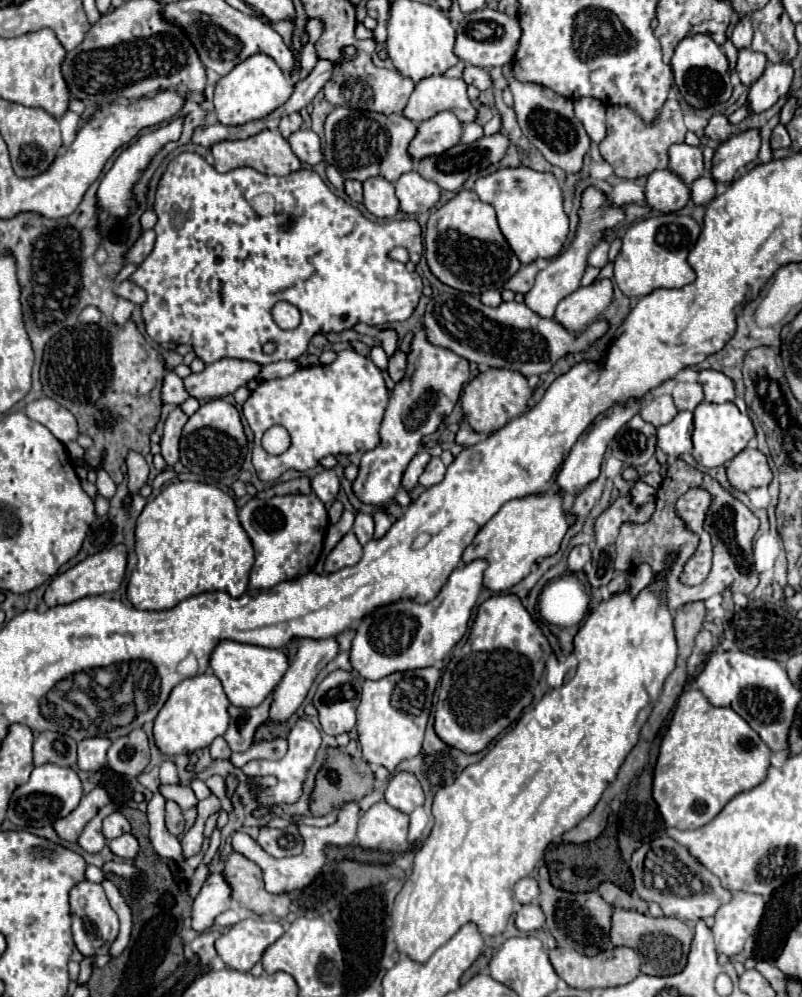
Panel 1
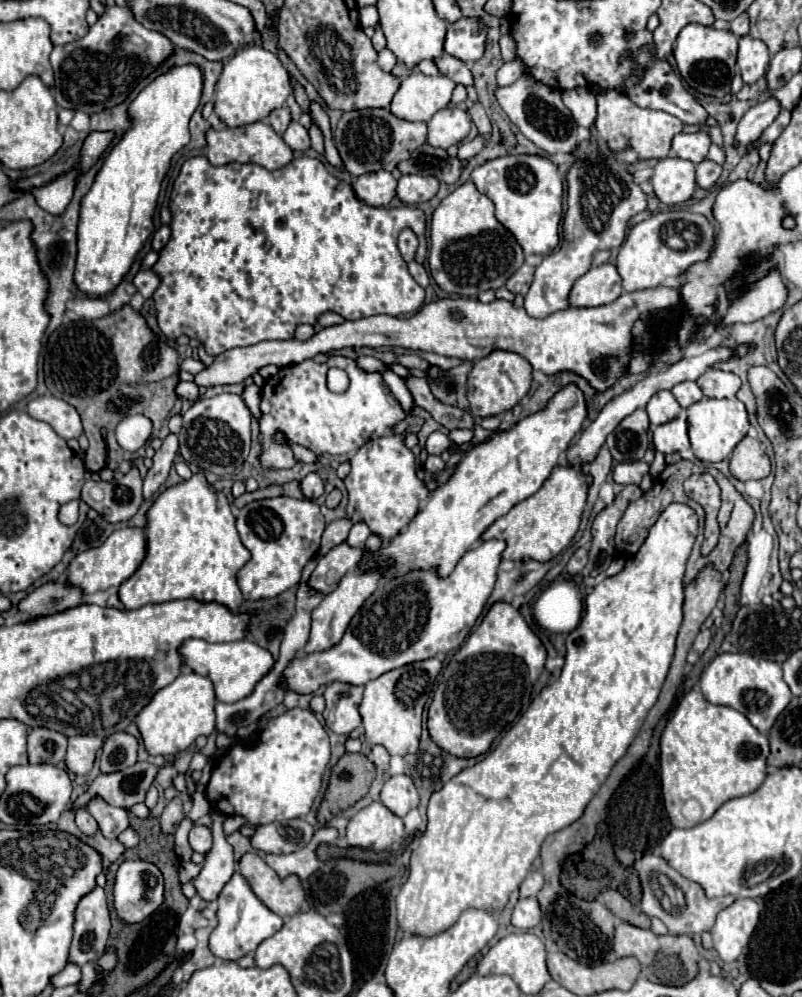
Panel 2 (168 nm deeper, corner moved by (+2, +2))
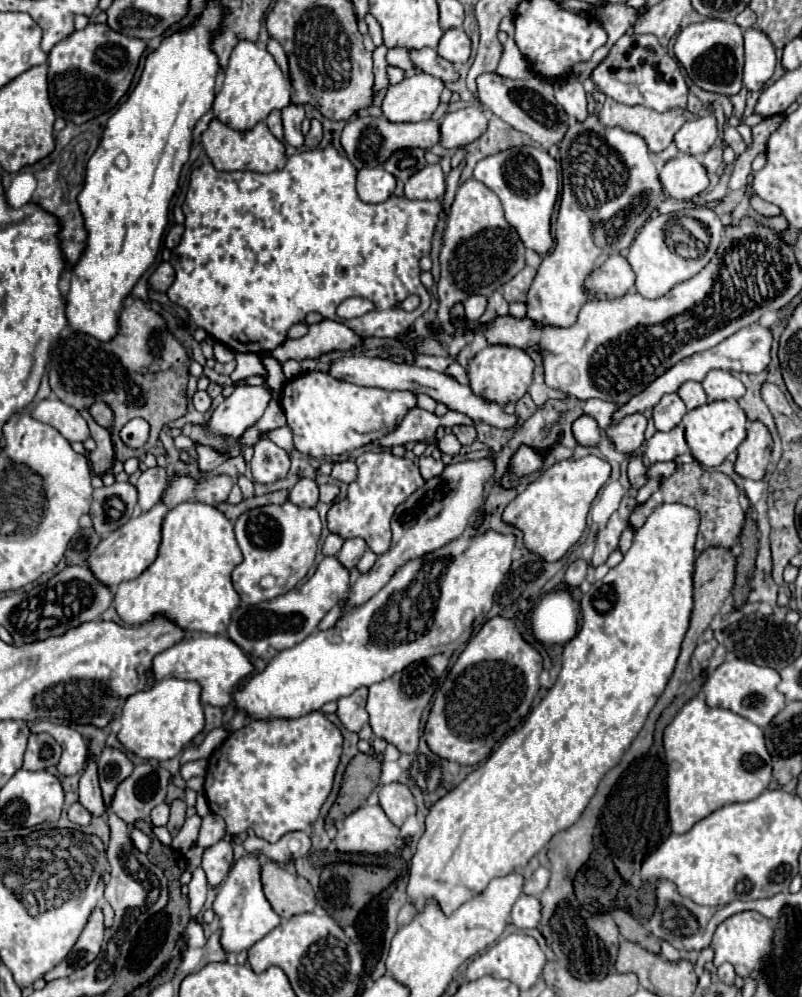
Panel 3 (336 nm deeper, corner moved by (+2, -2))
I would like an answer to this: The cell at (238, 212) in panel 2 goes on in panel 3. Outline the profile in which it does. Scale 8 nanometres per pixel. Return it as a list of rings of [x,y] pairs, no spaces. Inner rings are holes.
[[[328,144],[328,146],[324,146],[324,148],[316,148],[316,150],[296,152],[294,156],[290,156],[290,158],[288,158],[288,162],[286,162],[286,166],[284,166],[282,170],[276,170],[276,172],[270,172],[270,174],[258,174],[258,172],[250,172],[250,170],[244,170],[244,172],[218,172],[218,170],[214,170],[214,166],[212,166],[212,164],[208,164],[208,176],[206,176],[206,174],[198,168],[198,170],[194,170],[194,172],[192,172],[190,188],[188,188],[186,202],[184,202],[182,210],[184,210],[184,214],[186,214],[186,232],[184,232],[184,236],[182,236],[182,242],[180,242],[180,244],[172,250],[170,264],[172,264],[172,266],[174,266],[174,270],[176,270],[176,280],[174,280],[174,284],[168,288],[168,298],[170,298],[172,302],[176,302],[176,304],[180,304],[180,306],[184,306],[184,308],[188,310],[188,314],[190,314],[190,322],[192,322],[192,328],[204,328],[210,336],[214,336],[214,338],[216,338],[216,340],[220,340],[222,344],[230,346],[234,352],[254,352],[254,354],[258,354],[258,352],[274,350],[276,346],[280,346],[280,344],[286,340],[288,328],[290,328],[292,324],[296,324],[296,322],[302,322],[302,320],[304,320],[304,316],[306,316],[308,312],[318,312],[318,314],[322,314],[324,318],[330,318],[330,320],[336,320],[336,322],[338,322],[338,320],[340,320],[340,322],[346,322],[346,326],[350,326],[350,328],[352,328],[354,332],[358,332],[360,336],[396,338],[396,336],[398,336],[398,334],[402,334],[408,326],[412,326],[412,322],[414,322],[418,316],[422,316],[422,314],[428,310],[428,306],[430,306],[430,296],[428,296],[426,288],[424,288],[424,286],[422,286],[422,282],[420,282],[420,266],[418,266],[418,262],[420,262],[420,258],[422,258],[422,256],[428,256],[431,252],[434,228],[436,228],[436,222],[438,222],[438,214],[440,214],[440,210],[442,210],[440,200],[408,200],[406,196],[394,196],[394,194],[392,194],[392,196],[386,200],[386,204],[364,204],[364,202],[358,198],[356,188],[354,188],[354,166],[350,164],[350,160],[348,160],[346,156],[340,156],[340,152],[336,150],[336,146],[334,146],[334,144]],[[410,294],[416,294],[416,296],[420,298],[420,306],[418,306],[416,310],[412,310],[412,312],[398,310],[398,308],[396,308],[396,306],[398,306],[398,302],[402,302],[402,300],[404,300],[404,298],[408,298]],[[350,296],[360,296],[360,298],[370,300],[370,302],[374,304],[374,310],[372,310],[372,312],[368,312],[368,314],[364,314],[364,316],[360,316],[360,318],[352,318],[352,320],[342,320],[342,318],[338,318],[338,314],[336,314],[338,304],[340,304],[340,302],[344,302],[344,300],[346,300],[346,298],[350,298]]]

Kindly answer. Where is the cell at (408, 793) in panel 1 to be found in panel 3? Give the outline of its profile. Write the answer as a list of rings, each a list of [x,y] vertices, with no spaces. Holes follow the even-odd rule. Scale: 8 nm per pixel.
[[[384,784],[378,790],[378,798],[384,814],[390,818],[394,826],[402,826],[402,822],[408,816],[416,814],[414,796],[410,788],[406,788],[406,784]]]

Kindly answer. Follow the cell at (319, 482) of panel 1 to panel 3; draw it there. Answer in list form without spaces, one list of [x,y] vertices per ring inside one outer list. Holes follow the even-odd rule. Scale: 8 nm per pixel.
[[[302,478],[296,482],[296,486],[288,492],[288,502],[296,506],[314,508],[318,502],[318,484],[310,478]]]

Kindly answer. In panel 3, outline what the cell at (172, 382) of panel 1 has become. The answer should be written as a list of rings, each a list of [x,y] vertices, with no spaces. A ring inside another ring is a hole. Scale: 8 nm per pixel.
[[[200,390],[194,394],[192,402],[194,402],[196,410],[198,410],[198,412],[202,412],[202,414],[204,414],[204,412],[208,412],[208,410],[210,410],[210,406],[212,406],[212,398],[208,396],[208,392],[200,392]]]

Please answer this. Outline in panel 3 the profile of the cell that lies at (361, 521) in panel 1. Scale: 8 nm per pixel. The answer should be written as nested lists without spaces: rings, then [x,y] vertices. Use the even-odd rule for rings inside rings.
[[[350,538],[344,542],[344,546],[338,552],[338,560],[344,568],[354,568],[358,564],[358,560],[362,558],[362,554],[366,552],[366,542],[358,540],[358,538]]]

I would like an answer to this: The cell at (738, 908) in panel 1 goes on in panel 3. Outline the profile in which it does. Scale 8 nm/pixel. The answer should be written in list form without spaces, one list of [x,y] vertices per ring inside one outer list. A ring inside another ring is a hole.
[[[740,912],[730,916],[728,920],[724,920],[716,932],[714,932],[714,940],[712,940],[712,948],[714,948],[714,966],[720,966],[724,962],[730,962],[736,970],[736,974],[740,978],[746,978],[752,970],[756,970],[758,966],[762,966],[764,956],[768,954],[770,946],[772,946],[772,938],[774,938],[774,930],[770,926],[770,920],[764,918],[758,912]]]

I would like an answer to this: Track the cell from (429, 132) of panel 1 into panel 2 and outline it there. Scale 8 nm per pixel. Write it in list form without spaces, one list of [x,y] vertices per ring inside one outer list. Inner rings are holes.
[[[444,108],[440,112],[436,112],[430,122],[428,122],[428,144],[434,146],[434,148],[450,148],[452,144],[460,144],[470,132],[470,116],[468,112],[464,110],[458,110],[458,108]]]

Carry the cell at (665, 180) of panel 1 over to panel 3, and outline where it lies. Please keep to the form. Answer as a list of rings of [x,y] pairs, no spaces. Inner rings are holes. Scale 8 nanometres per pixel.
[[[680,154],[668,160],[660,170],[660,180],[664,192],[670,198],[680,198],[680,200],[698,196],[710,184],[706,168],[692,154]]]

